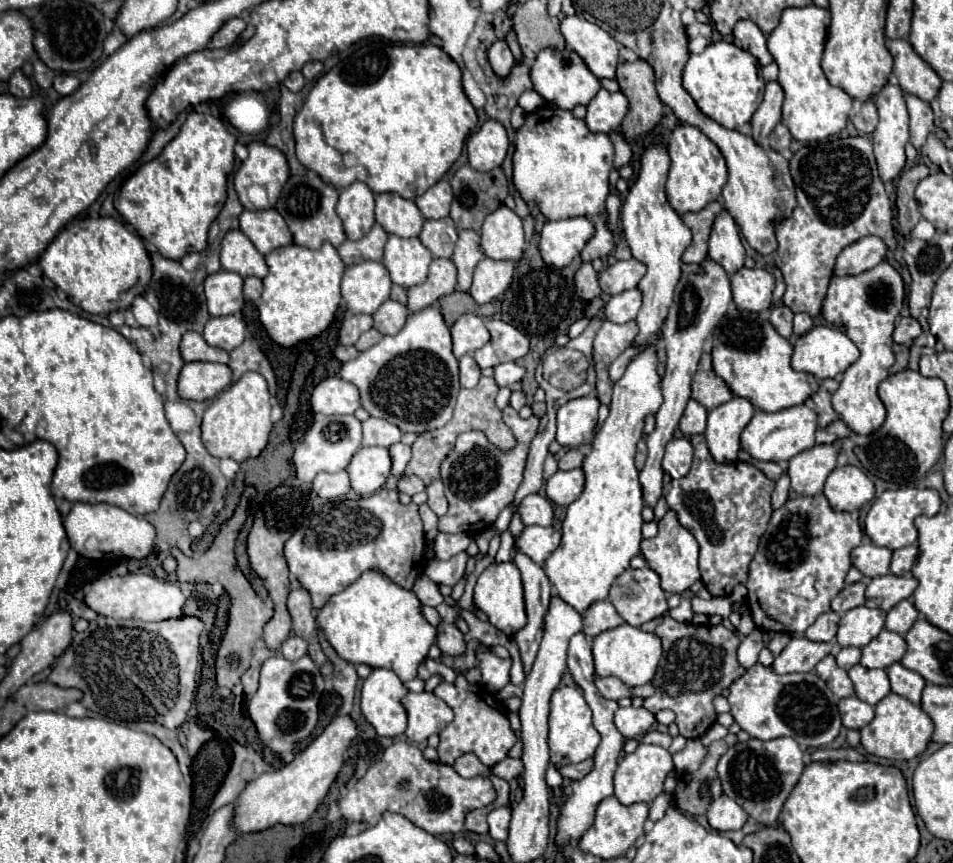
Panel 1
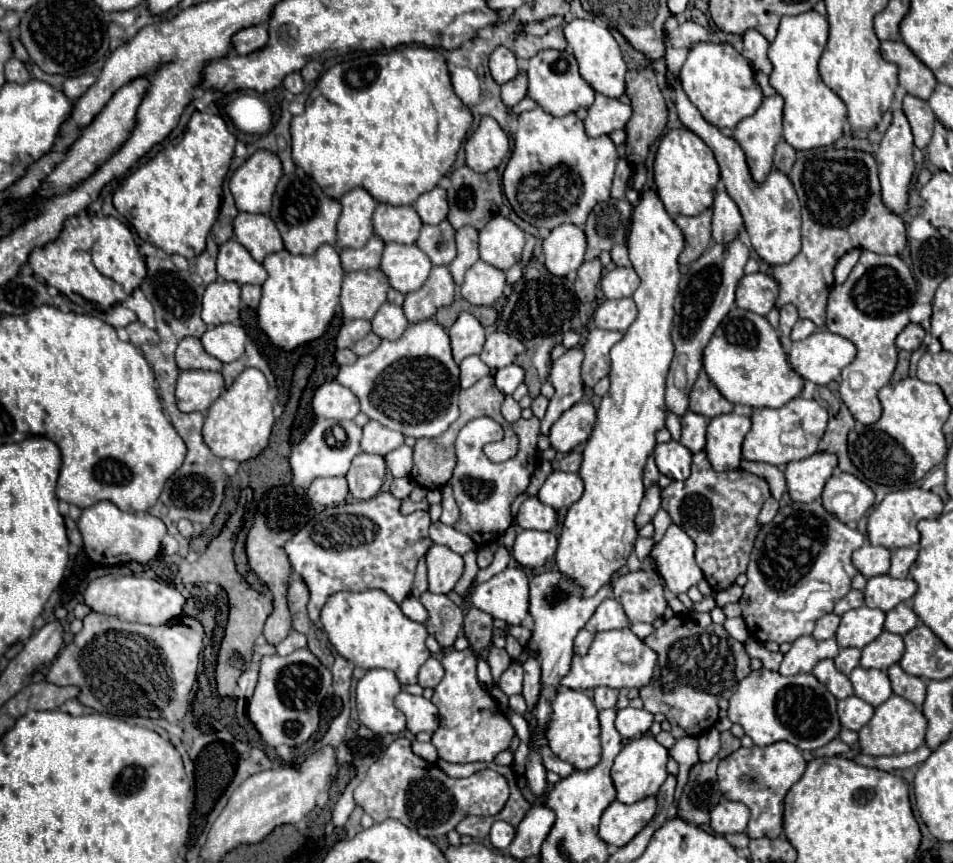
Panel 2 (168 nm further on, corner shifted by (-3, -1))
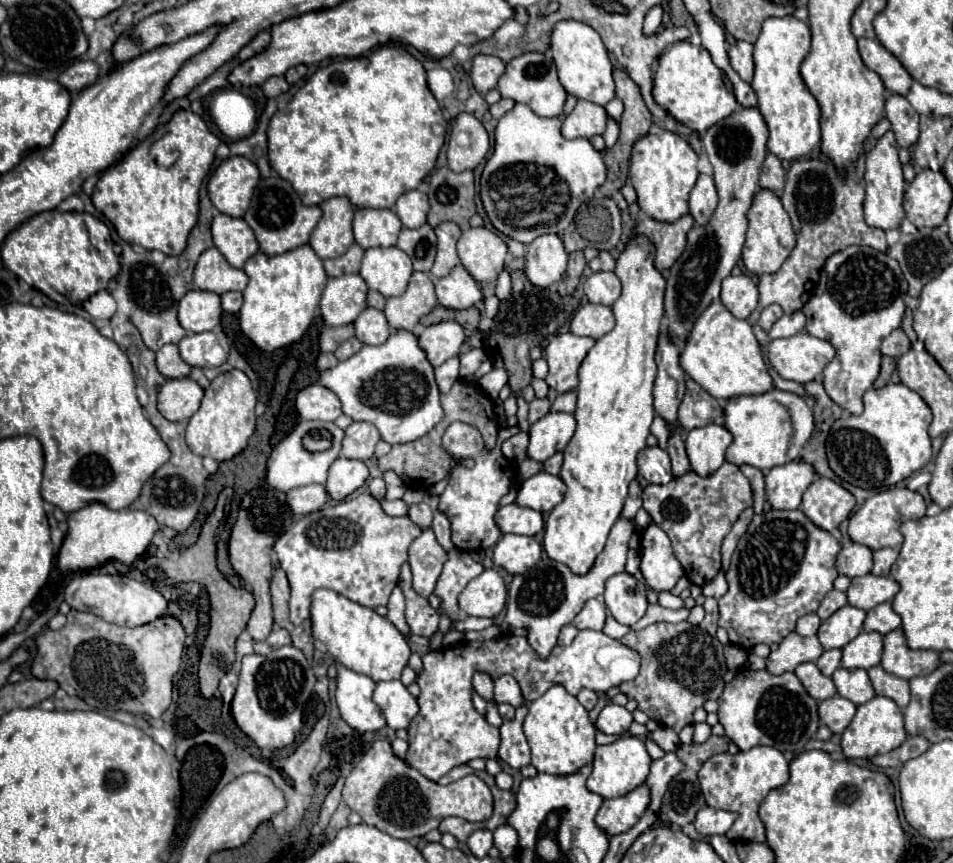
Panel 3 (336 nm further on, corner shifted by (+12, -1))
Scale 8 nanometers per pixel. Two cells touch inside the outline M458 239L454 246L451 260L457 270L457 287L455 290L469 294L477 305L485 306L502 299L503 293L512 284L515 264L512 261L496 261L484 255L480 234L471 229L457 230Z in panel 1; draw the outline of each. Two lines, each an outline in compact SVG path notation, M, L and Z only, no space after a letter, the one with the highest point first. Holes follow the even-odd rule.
M471 229L457 230L458 239L451 260L457 270L455 290L467 293L470 290L473 273L478 262L484 258L480 234Z
M484 256L476 265L467 294L481 306L496 302L492 300L496 297L497 301L502 299L512 284L515 266L512 261L496 261Z

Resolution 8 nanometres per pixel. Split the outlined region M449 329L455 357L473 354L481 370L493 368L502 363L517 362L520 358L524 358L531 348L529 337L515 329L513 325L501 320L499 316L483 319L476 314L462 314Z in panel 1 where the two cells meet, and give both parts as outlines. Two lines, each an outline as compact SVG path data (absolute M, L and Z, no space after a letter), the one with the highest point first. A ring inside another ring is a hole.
M462 314L449 329L452 335L453 353L457 358L475 353L488 343L490 337L485 320L476 314Z
M499 316L485 318L485 326L490 332L488 343L473 353L481 370L493 368L524 358L531 348L529 337Z

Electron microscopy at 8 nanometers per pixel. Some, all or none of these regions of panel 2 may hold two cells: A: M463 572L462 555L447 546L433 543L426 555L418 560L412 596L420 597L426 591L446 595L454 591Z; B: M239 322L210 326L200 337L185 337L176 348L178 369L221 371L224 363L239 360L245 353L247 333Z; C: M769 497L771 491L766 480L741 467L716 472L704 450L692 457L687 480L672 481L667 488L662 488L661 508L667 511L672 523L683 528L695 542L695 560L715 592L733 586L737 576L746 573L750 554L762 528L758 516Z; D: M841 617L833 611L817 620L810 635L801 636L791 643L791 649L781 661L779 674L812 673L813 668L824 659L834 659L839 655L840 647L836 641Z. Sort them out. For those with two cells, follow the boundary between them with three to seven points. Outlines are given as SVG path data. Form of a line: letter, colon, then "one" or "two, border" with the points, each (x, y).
A: two, border (426, 555), (427, 573), (428, 590)
B: two, border (200, 337), (202, 347), (223, 363)
C: one
D: two, border (810, 635), (817, 640), (829, 639), (831, 637), (835, 639)

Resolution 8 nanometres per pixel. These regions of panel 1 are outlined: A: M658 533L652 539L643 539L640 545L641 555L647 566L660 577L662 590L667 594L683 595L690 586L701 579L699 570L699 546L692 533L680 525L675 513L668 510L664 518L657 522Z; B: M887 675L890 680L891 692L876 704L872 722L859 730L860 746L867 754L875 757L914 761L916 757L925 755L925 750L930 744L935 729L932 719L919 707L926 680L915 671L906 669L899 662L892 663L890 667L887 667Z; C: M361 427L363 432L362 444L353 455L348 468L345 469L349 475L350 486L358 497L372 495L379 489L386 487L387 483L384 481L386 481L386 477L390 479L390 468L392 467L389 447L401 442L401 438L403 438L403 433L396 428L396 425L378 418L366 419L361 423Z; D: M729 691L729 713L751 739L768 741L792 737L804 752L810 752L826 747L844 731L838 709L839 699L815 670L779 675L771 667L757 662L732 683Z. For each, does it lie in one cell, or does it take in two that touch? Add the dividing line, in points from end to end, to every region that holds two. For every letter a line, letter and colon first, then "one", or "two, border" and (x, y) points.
A: one
B: two, border (891, 692), (900, 694), (918, 705)
C: two, border (361, 446), (376, 445), (388, 448)
D: one

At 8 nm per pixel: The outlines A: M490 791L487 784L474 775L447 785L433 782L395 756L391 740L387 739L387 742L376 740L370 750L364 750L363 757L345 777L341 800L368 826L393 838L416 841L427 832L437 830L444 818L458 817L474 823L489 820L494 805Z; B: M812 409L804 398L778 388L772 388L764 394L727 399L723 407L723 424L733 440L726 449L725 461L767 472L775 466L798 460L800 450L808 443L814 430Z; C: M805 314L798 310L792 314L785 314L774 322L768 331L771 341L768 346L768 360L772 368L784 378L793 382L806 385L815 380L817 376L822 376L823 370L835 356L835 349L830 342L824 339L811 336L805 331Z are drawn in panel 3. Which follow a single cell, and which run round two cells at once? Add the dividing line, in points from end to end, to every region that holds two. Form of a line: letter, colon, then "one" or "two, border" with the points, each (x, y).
A: one
B: one
C: two, border (804, 331), (799, 331), (786, 337), (771, 339)

